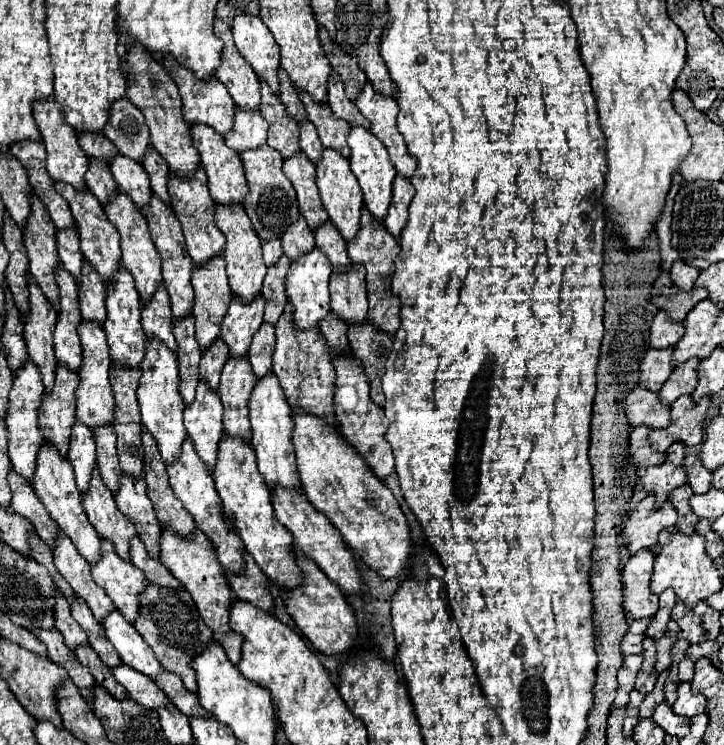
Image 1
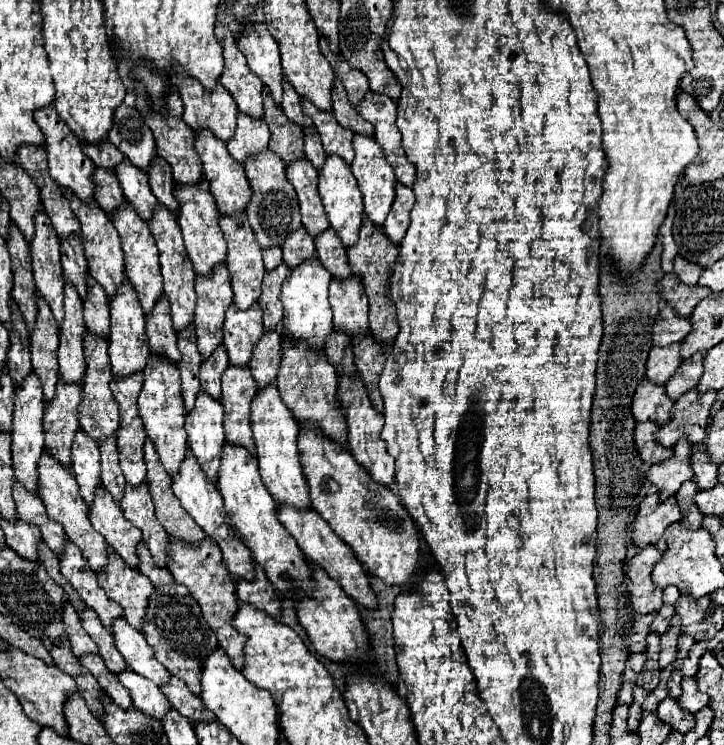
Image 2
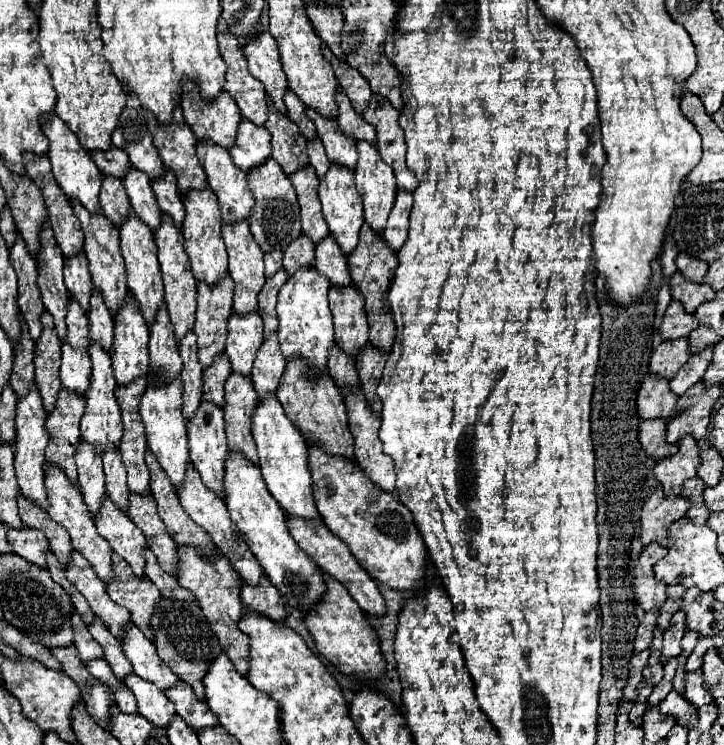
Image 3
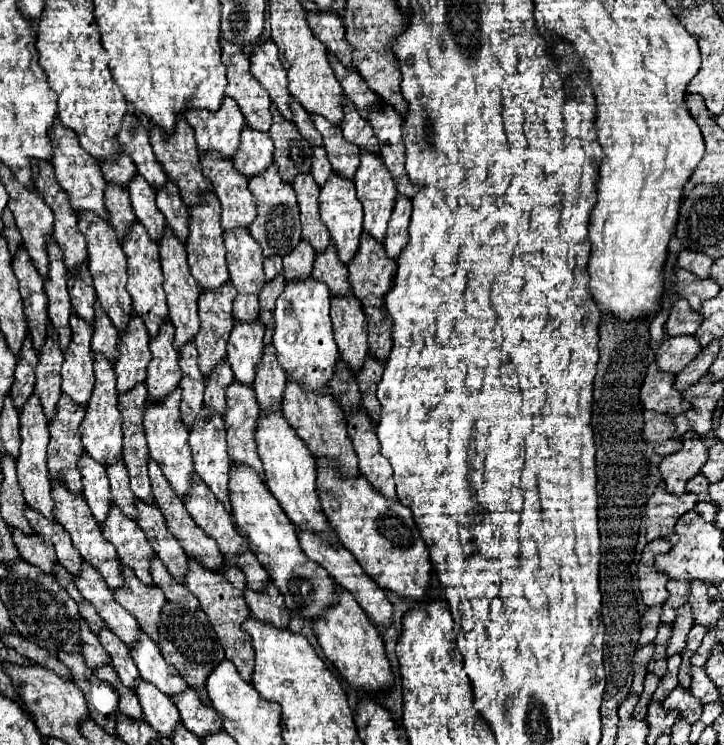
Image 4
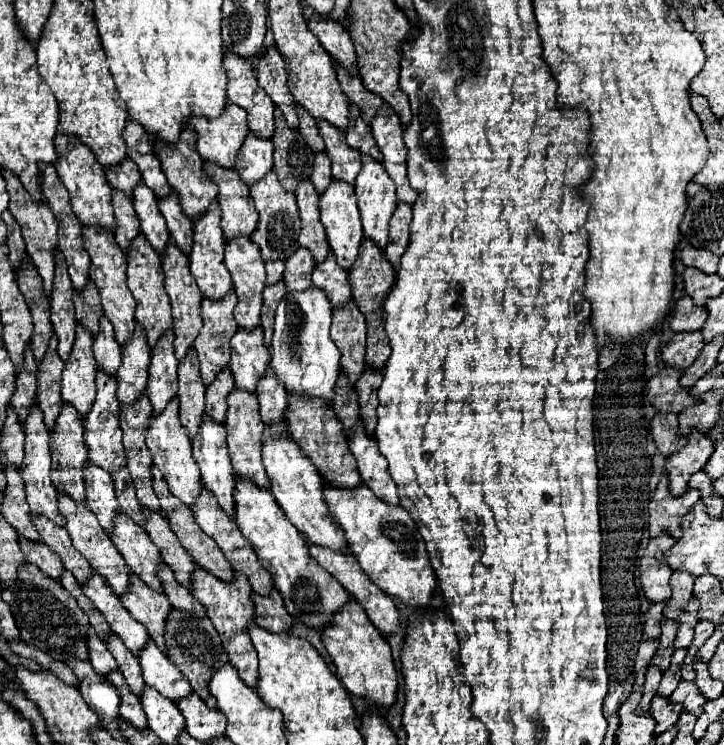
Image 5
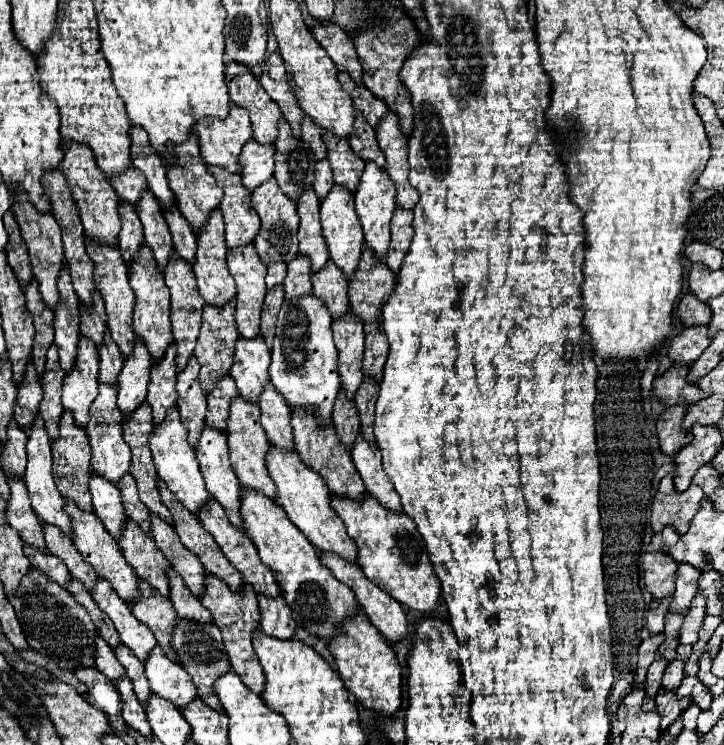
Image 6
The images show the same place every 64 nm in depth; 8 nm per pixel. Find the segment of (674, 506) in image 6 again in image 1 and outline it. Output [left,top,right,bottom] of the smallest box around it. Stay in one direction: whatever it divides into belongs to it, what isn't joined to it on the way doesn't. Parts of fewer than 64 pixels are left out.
[622,494,678,554]

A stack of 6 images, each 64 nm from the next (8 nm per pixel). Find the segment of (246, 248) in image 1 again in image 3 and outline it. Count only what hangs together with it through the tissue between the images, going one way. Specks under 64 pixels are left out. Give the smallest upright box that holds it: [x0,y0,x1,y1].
[222,222,266,314]

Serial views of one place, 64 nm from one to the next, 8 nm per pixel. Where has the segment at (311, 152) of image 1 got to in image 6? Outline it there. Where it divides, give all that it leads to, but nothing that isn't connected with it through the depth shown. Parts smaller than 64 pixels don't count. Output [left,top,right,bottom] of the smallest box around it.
[314,160,334,200]

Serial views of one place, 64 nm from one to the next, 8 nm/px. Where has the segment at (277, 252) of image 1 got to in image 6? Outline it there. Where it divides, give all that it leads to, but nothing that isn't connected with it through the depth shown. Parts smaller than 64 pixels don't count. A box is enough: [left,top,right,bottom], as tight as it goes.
[266,262,288,290]

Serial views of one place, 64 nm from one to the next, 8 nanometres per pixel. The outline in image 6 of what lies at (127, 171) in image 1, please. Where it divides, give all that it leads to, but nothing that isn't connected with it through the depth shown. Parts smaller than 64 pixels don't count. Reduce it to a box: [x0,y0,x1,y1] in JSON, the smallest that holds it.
[136,192,174,272]

